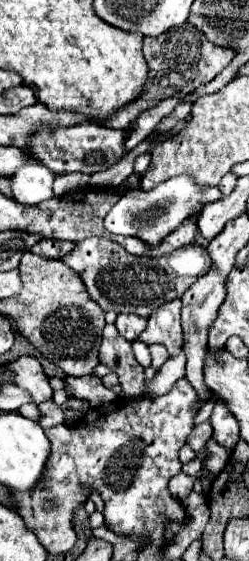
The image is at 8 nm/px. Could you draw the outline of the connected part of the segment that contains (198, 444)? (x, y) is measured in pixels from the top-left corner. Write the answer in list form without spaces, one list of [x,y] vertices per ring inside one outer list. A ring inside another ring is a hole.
[[[205,421],[205,423],[201,423],[201,425],[197,425],[195,429],[193,429],[193,435],[189,435],[191,439],[189,439],[189,443],[195,447],[195,449],[201,449],[203,447],[203,443],[207,443],[207,437],[211,437],[211,423],[209,421]]]

